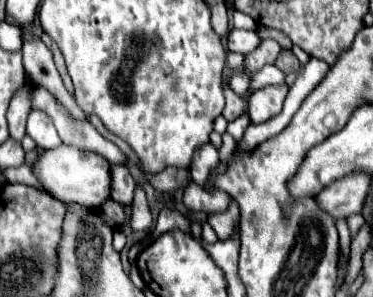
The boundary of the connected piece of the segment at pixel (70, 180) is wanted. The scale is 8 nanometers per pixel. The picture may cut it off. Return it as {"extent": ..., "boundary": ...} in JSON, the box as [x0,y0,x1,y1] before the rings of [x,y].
{"extent":[31,145,111,207],"boundary":[[[59,145],[57,149],[45,151],[35,159],[31,165],[33,173],[37,175],[39,183],[43,189],[63,201],[63,203],[77,203],[83,207],[97,207],[101,201],[109,199],[109,187],[111,187],[111,177],[109,177],[109,161],[97,153],[91,151],[81,151],[73,145]]]}

